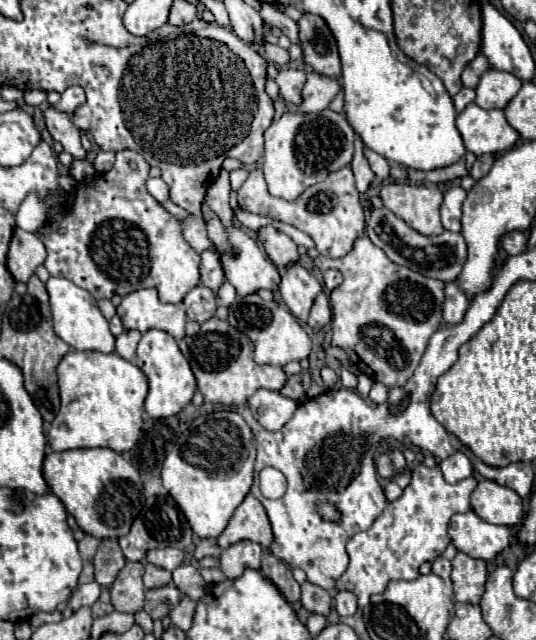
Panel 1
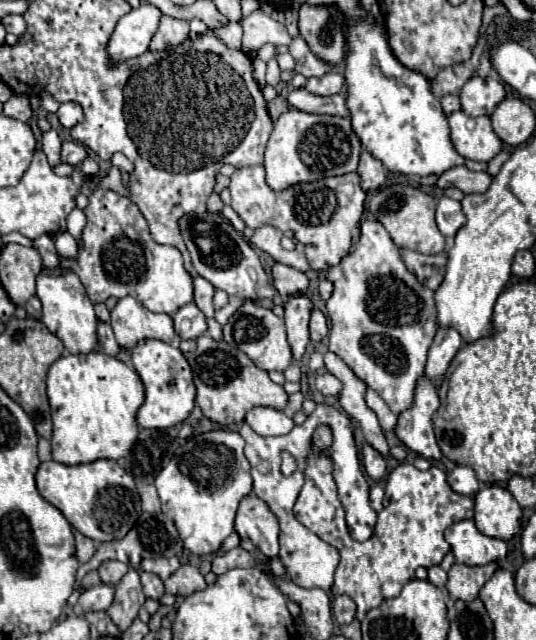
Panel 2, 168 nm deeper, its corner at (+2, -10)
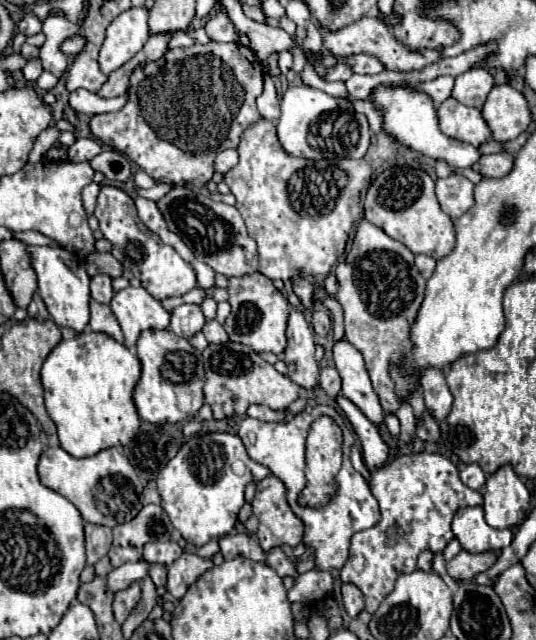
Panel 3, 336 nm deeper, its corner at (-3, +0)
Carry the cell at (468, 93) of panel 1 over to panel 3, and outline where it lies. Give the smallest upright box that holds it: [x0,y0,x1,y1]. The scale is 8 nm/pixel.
[419,76,455,104]

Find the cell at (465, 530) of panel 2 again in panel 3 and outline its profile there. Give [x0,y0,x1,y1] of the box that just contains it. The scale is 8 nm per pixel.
[453,508,511,554]

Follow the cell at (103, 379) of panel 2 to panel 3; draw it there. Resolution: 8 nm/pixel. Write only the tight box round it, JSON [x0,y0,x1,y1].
[41,332,141,458]

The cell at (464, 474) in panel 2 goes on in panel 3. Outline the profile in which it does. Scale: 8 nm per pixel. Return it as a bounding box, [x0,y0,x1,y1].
[459,464,485,490]

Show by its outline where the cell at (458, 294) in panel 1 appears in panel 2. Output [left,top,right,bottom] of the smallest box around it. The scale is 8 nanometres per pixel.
[424,328,462,388]

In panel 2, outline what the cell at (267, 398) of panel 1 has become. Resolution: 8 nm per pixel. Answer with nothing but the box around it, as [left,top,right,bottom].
[246,408,294,436]

